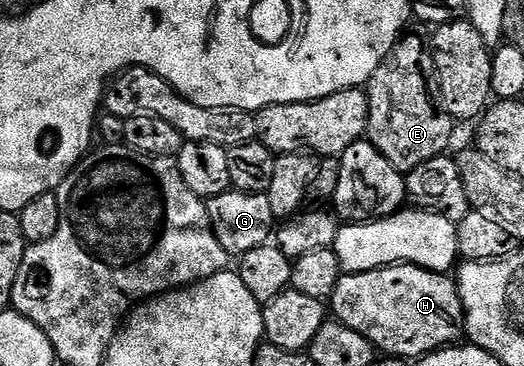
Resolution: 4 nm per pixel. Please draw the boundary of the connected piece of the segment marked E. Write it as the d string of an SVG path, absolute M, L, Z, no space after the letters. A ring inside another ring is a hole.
M405 34L386 56L382 66L368 78L367 142L373 143L401 173L413 171L418 165L436 159L449 149L454 120L434 94L434 83L428 80L436 75L436 61L429 44L416 35Z

